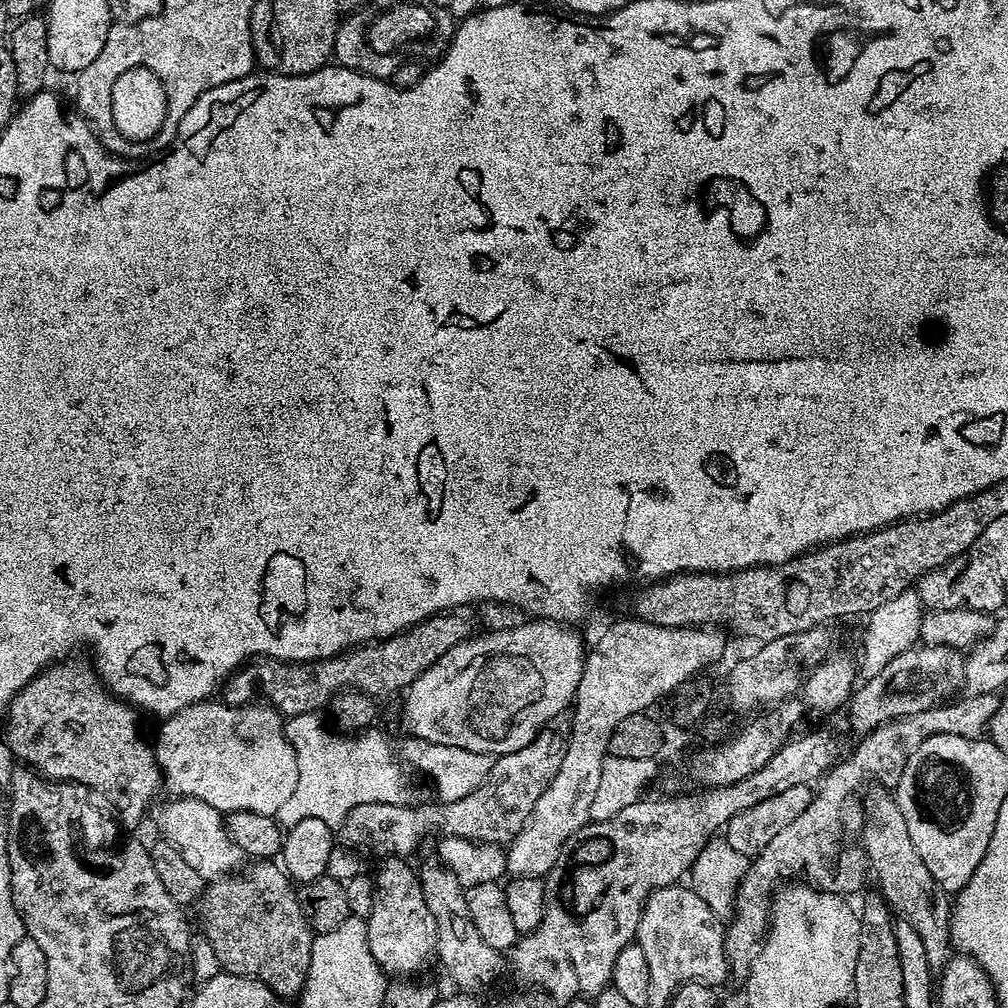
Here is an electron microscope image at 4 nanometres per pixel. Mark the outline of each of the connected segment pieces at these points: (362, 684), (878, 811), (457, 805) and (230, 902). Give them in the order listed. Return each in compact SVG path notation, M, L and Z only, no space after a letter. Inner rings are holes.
M455 611L432 616L423 624L399 632L389 640L377 640L333 656L330 660L313 660L311 664L290 664L282 660L248 662L232 673L222 685L225 704L251 704L264 691L263 699L281 716L297 716L307 712L319 713L320 707L331 705L333 697L345 690L355 690L373 698L403 693L423 672L430 670L446 650L454 650L473 635L474 629L466 617Z
M872 787L862 796L862 824L864 820L864 852L872 859L875 887L893 913L918 930L926 949L926 958L930 958L930 966L934 970L943 969L952 948L949 893L942 891L938 882L934 882L930 870L926 870L926 862L922 862L922 854L914 850L914 841L910 838L910 830L906 830L906 818L902 818L902 810L898 810L895 795L887 787Z
M567 711L558 713L550 722L542 726L542 730L522 750L514 750L505 756L495 757L492 769L487 778L466 798L449 800L436 804L424 804L418 808L407 808L404 802L399 804L383 804L382 802L366 802L362 806L354 806L338 825L338 840L343 847L355 848L361 854L373 852L379 858L408 858L411 852L427 838L431 832L440 831L441 837L457 836L473 840L475 844L499 844L507 846L513 838L526 826L526 818L530 818L530 810L534 810L534 802L542 798L542 790L554 782L554 774L558 774L558 766L562 766L562 758L566 754L568 735L572 729L572 718Z
M252 862L249 865L245 876L225 874L213 879L205 887L198 901L199 931L210 942L210 946L214 946L214 954L218 954L218 962L225 973L260 980L285 998L299 997L304 991L304 983L310 970L314 933L304 917L304 911L300 909L297 889L283 867L276 862Z

